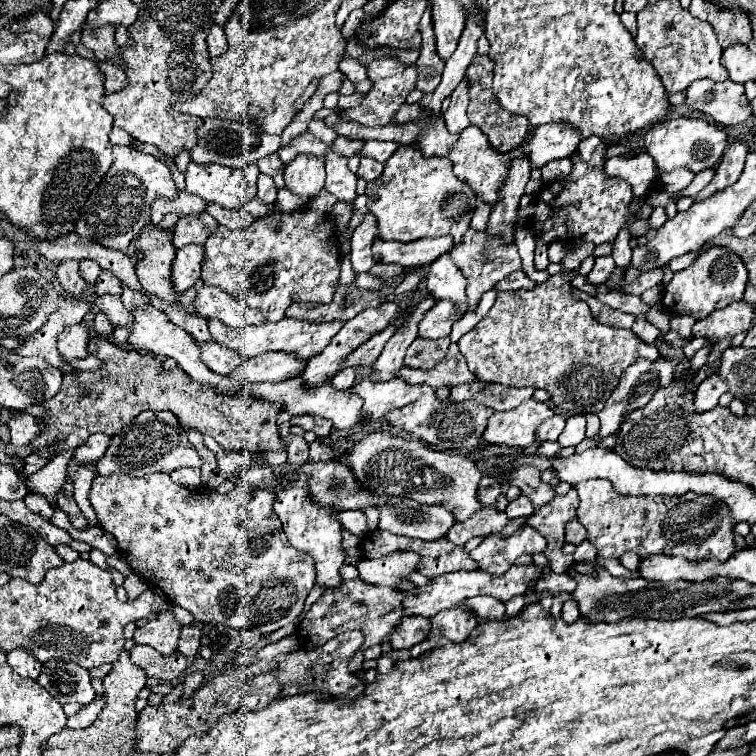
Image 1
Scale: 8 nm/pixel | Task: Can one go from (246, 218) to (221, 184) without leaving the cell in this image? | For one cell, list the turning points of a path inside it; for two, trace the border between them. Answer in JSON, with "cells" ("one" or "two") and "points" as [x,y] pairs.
{"cells":"two","points":[[209,204],[215,203],[221,205],[223,208],[231,210],[241,209],[244,206]]}

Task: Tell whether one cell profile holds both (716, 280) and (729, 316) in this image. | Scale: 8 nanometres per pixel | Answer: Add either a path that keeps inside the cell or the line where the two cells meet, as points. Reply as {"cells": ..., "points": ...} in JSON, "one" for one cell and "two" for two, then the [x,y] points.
{"cells":"two","points":[[697,320],[704,319],[704,317],[707,317],[714,311],[724,309],[724,307],[734,304],[736,301],[743,300]]}

